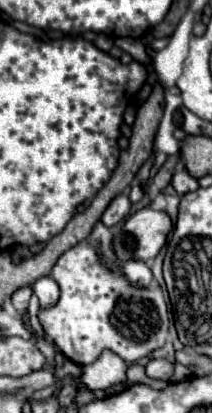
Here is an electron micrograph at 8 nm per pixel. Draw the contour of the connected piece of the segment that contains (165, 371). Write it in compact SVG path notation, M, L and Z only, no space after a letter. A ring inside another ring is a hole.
M151 359L147 365L147 377L149 379L159 379L159 381L169 381L173 375L175 363L167 359Z

